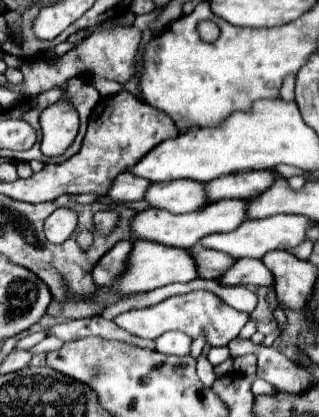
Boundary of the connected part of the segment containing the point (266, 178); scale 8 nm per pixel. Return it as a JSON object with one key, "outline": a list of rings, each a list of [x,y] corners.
{"outline":[[[246,171],[246,173],[232,173],[218,179],[212,179],[206,183],[206,197],[210,203],[220,199],[248,199],[256,197],[256,193],[262,193],[276,181],[276,177],[282,177],[276,171]]]}

